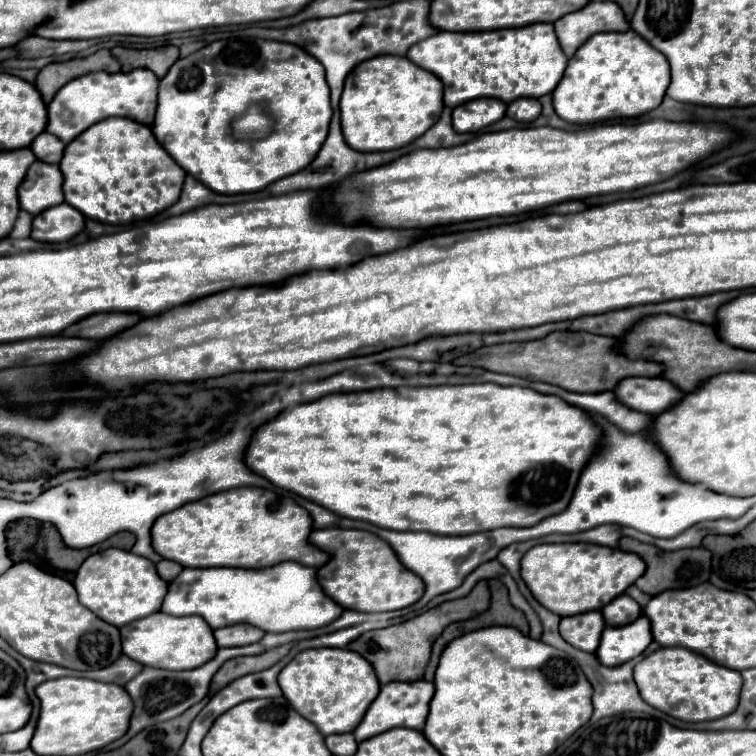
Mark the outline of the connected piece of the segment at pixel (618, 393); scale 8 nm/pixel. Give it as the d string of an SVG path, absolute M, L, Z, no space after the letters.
M624 378L612 392L620 404L644 414L660 414L684 396L664 378Z

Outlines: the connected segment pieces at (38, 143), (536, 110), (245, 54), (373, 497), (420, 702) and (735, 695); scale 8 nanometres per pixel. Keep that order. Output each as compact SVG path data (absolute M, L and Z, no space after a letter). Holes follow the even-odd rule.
M44 132L44 134L38 134L34 140L32 140L32 152L36 154L38 160L42 162L50 162L50 164L58 164L60 158L64 156L64 142L60 142L60 138Z
M518 98L508 104L506 116L510 116L516 122L532 122L540 116L540 102L536 98Z
M230 38L212 42L198 52L176 60L176 64L160 80L158 110L152 130L164 150L168 150L168 154L188 174L204 182L204 186L218 194L240 194L262 190L264 186L306 168L328 136L330 118L330 88L326 84L324 66L320 66L316 58L296 44L256 38ZM250 104L266 106L276 120L276 128L264 140L240 142L232 138L230 124Z
M464 384L464 386L400 386L400 388L374 388L374 390L358 390L358 392L336 392L322 396L314 402L302 402L288 406L276 418L262 424L252 442L246 448L244 462L246 466L270 480L274 486L294 492L306 500L312 500L334 514L344 518L354 518L362 522L370 522L378 528L388 530L424 530L442 536L462 536L474 532L504 528L504 526L534 526L540 520L562 512L576 488L582 468L590 460L600 440L600 428L576 406L566 404L558 396L546 396L522 386L500 386L500 384Z
M416 680L416 682L390 682L386 686L380 688L380 694L376 696L376 700L370 704L364 720L360 722L360 726L354 730L356 742L362 742L366 738L372 738L376 734L382 734L386 730L404 726L404 728L414 728L414 730L422 730L426 716L428 716L428 704L434 696L434 684L426 682L426 680Z
M658 648L636 666L634 680L644 702L684 722L704 722L728 716L736 710L742 688L740 672L718 666L688 648Z

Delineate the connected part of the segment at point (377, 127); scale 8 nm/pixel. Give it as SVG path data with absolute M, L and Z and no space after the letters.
M376 56L356 66L356 70L352 70L352 74L348 74L344 82L344 92L340 100L342 134L348 146L360 152L396 150L420 138L432 124L436 124L442 108L442 82L432 72L412 64L406 56Z

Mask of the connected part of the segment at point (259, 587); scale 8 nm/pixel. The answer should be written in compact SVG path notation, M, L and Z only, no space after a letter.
M282 562L264 570L184 568L170 582L160 610L172 616L202 616L214 630L248 622L264 632L290 632L322 628L334 622L344 608L322 592L314 568L300 566L298 562Z

